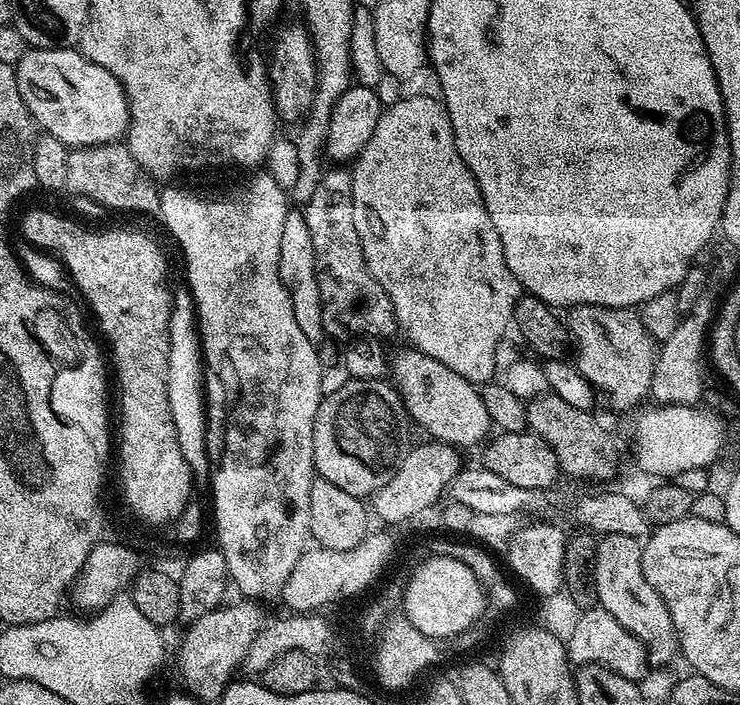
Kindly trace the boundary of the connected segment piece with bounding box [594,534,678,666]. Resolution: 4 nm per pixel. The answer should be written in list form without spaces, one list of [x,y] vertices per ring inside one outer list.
[[[626,534],[599,537],[595,545],[594,585],[599,607],[609,611],[626,631],[644,644],[649,665],[668,664],[672,659],[677,659],[674,622],[658,590],[646,582],[646,574],[642,572],[642,544],[637,537]]]

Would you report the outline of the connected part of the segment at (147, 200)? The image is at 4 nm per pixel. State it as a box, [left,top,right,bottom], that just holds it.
[66,143,160,213]

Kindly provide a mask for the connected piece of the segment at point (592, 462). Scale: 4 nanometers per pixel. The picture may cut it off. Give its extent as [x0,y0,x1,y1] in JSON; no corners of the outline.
[527,394,620,480]

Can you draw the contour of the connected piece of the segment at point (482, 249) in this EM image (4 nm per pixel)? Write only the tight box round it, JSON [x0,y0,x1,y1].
[351,95,522,386]

